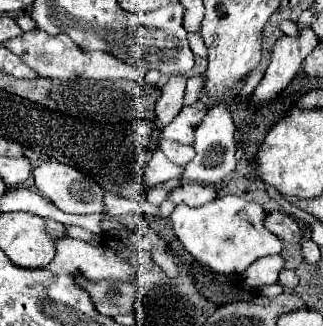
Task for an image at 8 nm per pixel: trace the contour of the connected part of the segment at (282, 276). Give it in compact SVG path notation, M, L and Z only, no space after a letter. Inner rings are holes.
M281 269L281 273L279 273L279 285L293 289L297 283L299 283L299 279L297 279L295 271L291 271L291 269Z

